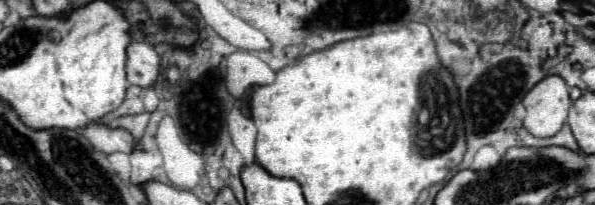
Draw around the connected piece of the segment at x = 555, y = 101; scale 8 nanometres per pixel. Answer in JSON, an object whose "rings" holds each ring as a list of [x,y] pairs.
{"rings":[[[547,76],[523,98],[527,110],[523,120],[525,130],[537,138],[555,136],[567,122],[571,104],[565,80],[559,76]]]}

